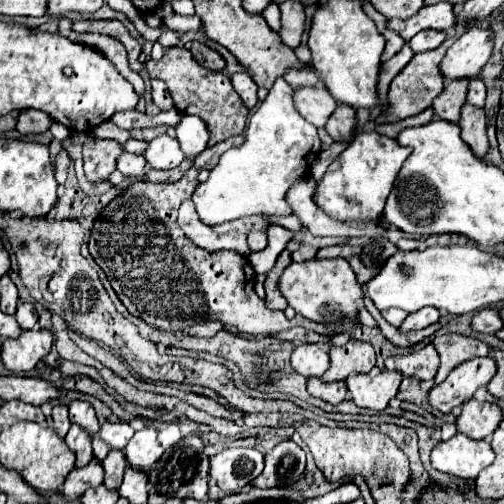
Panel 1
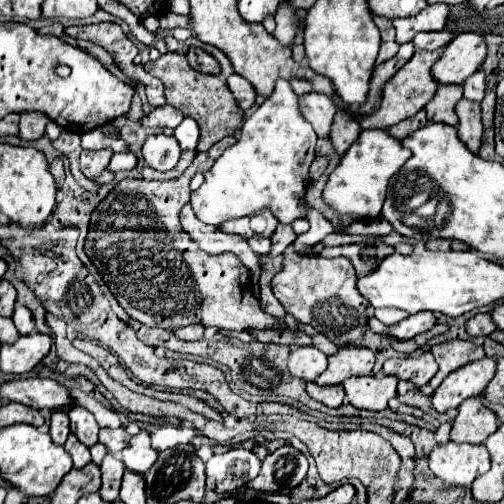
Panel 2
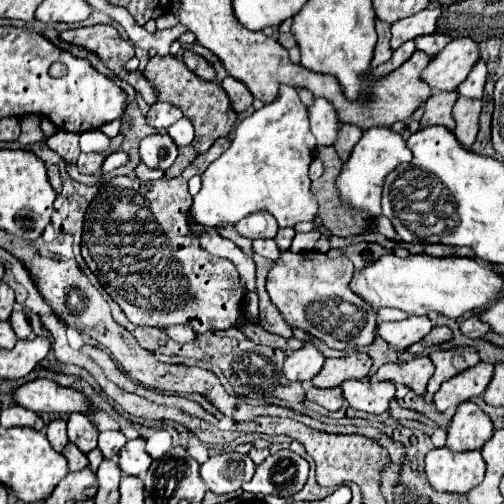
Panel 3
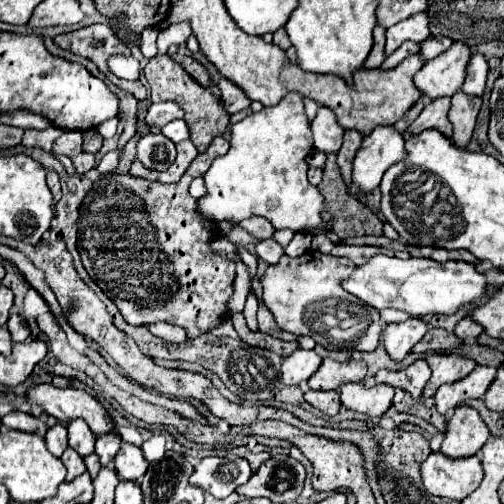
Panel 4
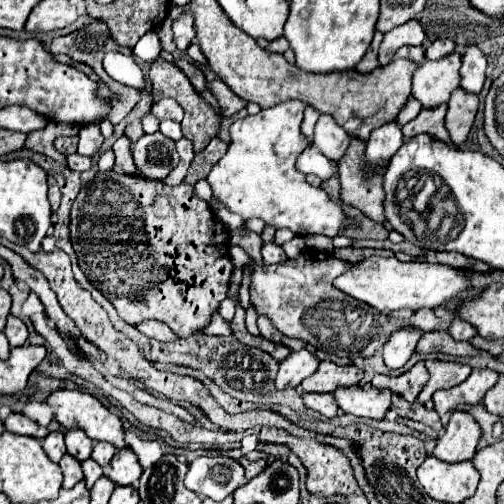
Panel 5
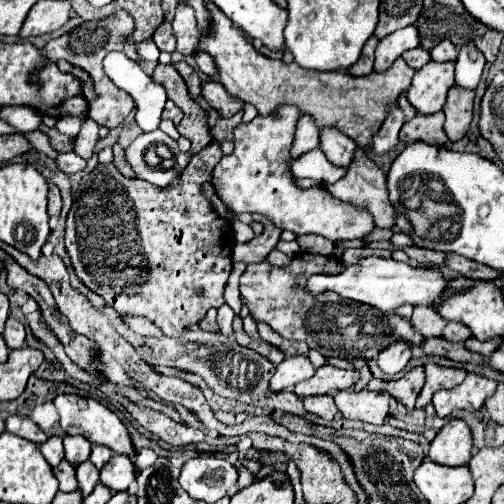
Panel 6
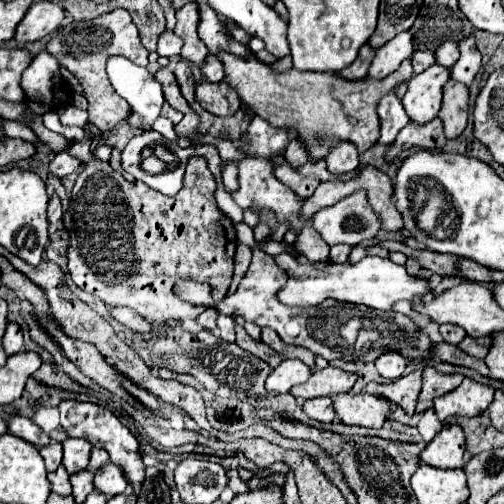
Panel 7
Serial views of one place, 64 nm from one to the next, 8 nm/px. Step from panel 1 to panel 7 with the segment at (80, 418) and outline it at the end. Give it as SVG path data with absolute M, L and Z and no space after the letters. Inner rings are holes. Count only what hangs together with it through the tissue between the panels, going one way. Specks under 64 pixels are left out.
M66 438L62 442L62 448L64 448L62 466L66 468L68 474L82 472L88 466L88 456L90 456L92 444L88 444L86 440L80 440L80 438Z

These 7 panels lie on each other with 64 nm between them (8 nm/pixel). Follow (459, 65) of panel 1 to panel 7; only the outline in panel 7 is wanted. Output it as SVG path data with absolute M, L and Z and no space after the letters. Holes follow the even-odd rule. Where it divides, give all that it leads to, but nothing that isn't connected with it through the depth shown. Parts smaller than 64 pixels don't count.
M434 64L432 68L408 80L408 90L402 98L402 106L412 122L428 124L438 116L442 104L442 86L448 78L448 68Z

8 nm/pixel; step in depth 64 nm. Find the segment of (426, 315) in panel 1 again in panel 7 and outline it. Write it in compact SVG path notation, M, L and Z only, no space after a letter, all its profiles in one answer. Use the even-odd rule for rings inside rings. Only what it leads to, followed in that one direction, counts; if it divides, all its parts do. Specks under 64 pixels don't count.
M394 352L394 354L382 354L374 364L376 364L376 370L382 378L396 380L402 376L408 360L404 360L402 356L396 356L396 352Z

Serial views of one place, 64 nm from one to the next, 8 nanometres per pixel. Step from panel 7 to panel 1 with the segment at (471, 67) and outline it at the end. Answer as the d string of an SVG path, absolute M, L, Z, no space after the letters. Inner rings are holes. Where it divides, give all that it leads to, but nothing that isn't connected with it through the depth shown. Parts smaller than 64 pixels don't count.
M470 78L470 84L468 84L468 102L472 106L478 106L478 108L484 108L484 98L486 98L486 88L484 88L484 82L482 78Z

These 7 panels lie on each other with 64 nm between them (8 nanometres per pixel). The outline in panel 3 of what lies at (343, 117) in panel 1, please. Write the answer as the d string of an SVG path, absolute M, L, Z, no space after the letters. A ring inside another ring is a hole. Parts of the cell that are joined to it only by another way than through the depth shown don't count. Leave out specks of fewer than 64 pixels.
M340 124L340 132L338 132L338 140L336 140L334 148L336 148L336 152L338 152L338 156L340 156L342 162L346 162L350 158L350 152L356 146L356 142L360 140L360 136L362 136L360 128L350 126L350 124L348 126Z

